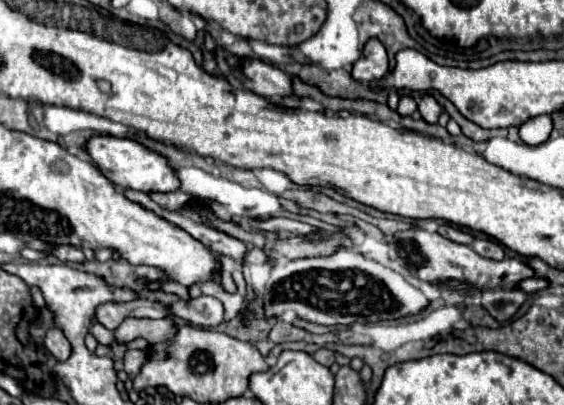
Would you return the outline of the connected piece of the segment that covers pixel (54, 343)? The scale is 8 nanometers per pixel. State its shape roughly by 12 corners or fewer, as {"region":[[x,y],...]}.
{"region":[[56,327],[48,329],[44,347],[56,361],[70,357],[70,343]]}

